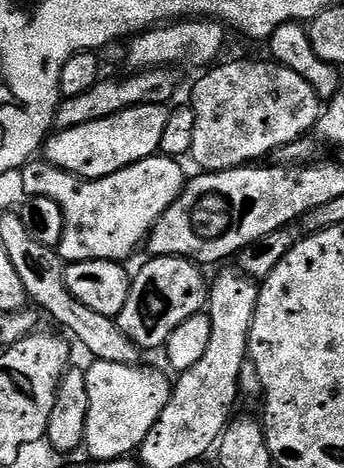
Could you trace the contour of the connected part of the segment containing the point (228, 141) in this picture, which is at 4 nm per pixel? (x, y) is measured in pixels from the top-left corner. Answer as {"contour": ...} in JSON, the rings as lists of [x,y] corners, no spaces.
{"contour":[[[228,61],[225,65],[217,64],[209,68],[205,72],[209,73],[193,87],[190,104],[194,111],[194,143],[190,157],[201,165],[201,170],[221,173],[259,162],[256,161],[259,157],[267,153],[275,154],[284,145],[294,143],[311,134],[312,128],[317,128],[322,98],[316,94],[316,88],[306,83],[298,71],[290,71],[285,65],[272,61]]]}

